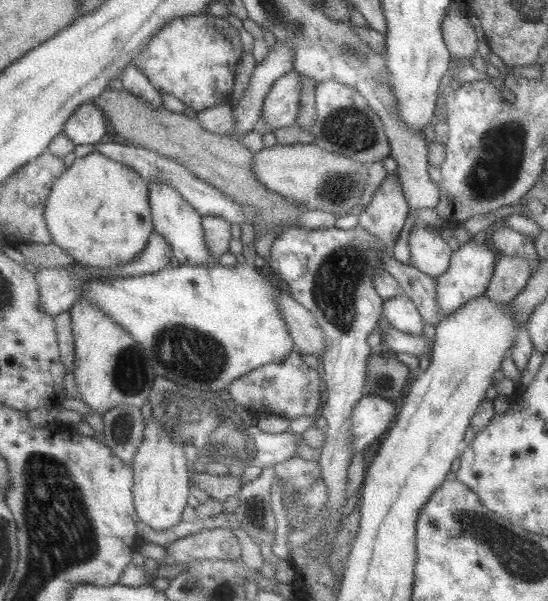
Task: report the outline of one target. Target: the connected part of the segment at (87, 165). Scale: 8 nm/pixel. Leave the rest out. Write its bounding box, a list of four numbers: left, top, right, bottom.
[46,152,154,269]

